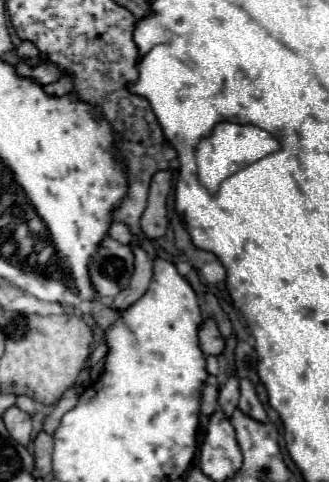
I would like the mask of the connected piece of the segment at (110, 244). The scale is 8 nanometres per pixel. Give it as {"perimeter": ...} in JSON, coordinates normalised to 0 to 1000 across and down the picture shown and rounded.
{"perimeter":[[[313,492],[301,517],[271,537],[271,575],[295,616],[350,616],[398,575],[404,521],[337,492]]]}

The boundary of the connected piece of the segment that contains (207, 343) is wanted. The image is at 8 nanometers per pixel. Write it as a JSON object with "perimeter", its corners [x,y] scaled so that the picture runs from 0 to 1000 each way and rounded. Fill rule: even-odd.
{"perimeter":[[[623,662],[605,683],[605,707],[623,737],[672,737],[684,724],[684,703],[672,699],[660,670],[647,662]]]}

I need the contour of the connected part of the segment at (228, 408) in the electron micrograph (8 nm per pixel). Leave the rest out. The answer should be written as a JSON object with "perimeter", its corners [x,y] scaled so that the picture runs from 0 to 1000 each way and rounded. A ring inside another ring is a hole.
{"perimeter":[[[708,778],[708,782],[696,782],[696,790],[684,795],[684,803],[666,815],[666,849],[690,865],[702,865],[702,857],[720,844],[720,832],[726,832],[726,786]]]}

